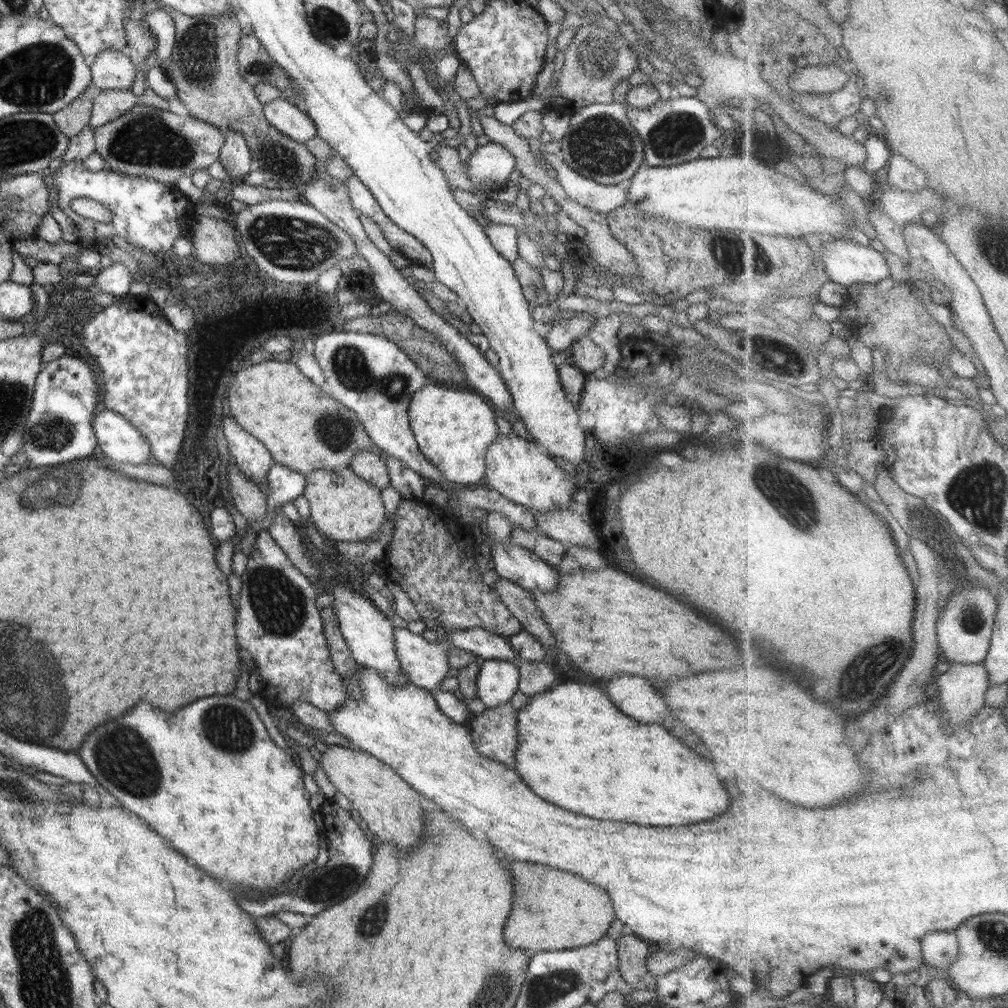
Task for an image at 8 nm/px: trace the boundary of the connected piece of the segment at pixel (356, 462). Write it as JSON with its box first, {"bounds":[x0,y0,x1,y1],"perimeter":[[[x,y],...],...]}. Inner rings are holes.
{"bounds":[349,450,391,489],"perimeter":[[[358,450],[349,467],[352,472],[356,473],[356,476],[367,480],[379,489],[383,489],[391,485],[391,480],[386,463],[374,453],[369,450]]]}

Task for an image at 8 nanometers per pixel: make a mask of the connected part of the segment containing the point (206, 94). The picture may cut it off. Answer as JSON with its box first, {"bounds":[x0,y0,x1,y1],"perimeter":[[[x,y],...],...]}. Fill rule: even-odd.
{"bounds":[165,7,321,202],"perimeter":[[[238,7],[232,8],[222,16],[209,16],[197,18],[188,16],[181,12],[170,10],[171,17],[175,22],[175,45],[171,54],[171,65],[165,70],[173,82],[176,91],[176,97],[179,98],[188,108],[189,116],[198,118],[217,126],[222,134],[226,131],[240,132],[244,136],[246,145],[252,150],[252,158],[255,167],[262,169],[268,178],[280,183],[282,189],[297,188],[301,192],[301,200],[306,202],[302,195],[302,190],[313,179],[313,176],[320,171],[321,167],[317,158],[306,148],[305,144],[296,142],[288,136],[282,134],[274,128],[264,116],[262,102],[258,100],[251,84],[244,80],[240,74],[237,63],[239,53],[239,42],[242,37],[242,28],[236,14]]]}

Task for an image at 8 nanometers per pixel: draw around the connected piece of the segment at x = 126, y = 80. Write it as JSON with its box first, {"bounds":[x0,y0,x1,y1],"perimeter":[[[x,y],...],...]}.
{"bounds":[90,48,135,90],"perimeter":[[[109,48],[90,64],[91,84],[103,90],[129,90],[135,81],[135,64],[125,50]]]}

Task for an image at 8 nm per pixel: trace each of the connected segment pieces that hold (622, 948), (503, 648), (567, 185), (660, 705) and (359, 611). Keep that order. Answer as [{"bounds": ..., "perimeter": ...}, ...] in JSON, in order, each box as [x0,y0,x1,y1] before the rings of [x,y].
[{"bounds":[618,931,657,990],"perimeter":[[[627,931],[618,938],[619,971],[633,990],[655,990],[656,988],[657,977],[653,977],[648,972],[645,963],[646,957],[653,949],[654,946],[650,942],[644,941]]]},{"bounds":[445,627,520,663],"perimeter":[[[480,627],[466,630],[448,631],[445,636],[449,644],[471,652],[485,660],[509,660],[513,663],[520,663],[518,653],[510,646],[508,639],[488,632]]]},{"bounds":[541,153,631,216],"perimeter":[[[543,153],[541,158],[556,170],[556,180],[563,186],[566,194],[578,204],[604,216],[616,210],[618,206],[626,204],[631,179],[612,186],[604,186],[572,170],[560,160],[559,155]]]},{"bounds":[606,676,668,724],"perimeter":[[[616,676],[606,684],[606,694],[630,718],[642,724],[662,724],[668,706],[658,690],[640,676]]]},{"bounds":[325,582,410,686],"perimeter":[[[330,582],[325,593],[334,597],[334,602],[330,607],[335,612],[340,632],[355,661],[362,667],[378,671],[378,674],[392,686],[404,686],[410,683],[408,675],[401,670],[396,656],[392,621],[376,605],[369,602],[367,596],[360,596],[344,582]]]}]

